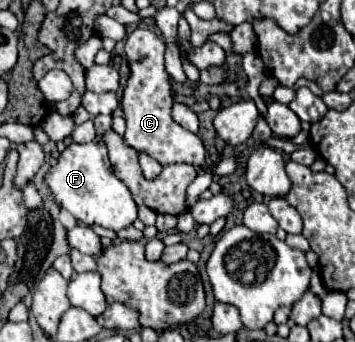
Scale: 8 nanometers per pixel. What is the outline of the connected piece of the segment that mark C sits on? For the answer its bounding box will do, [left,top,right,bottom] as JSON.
[122,28,206,168]

